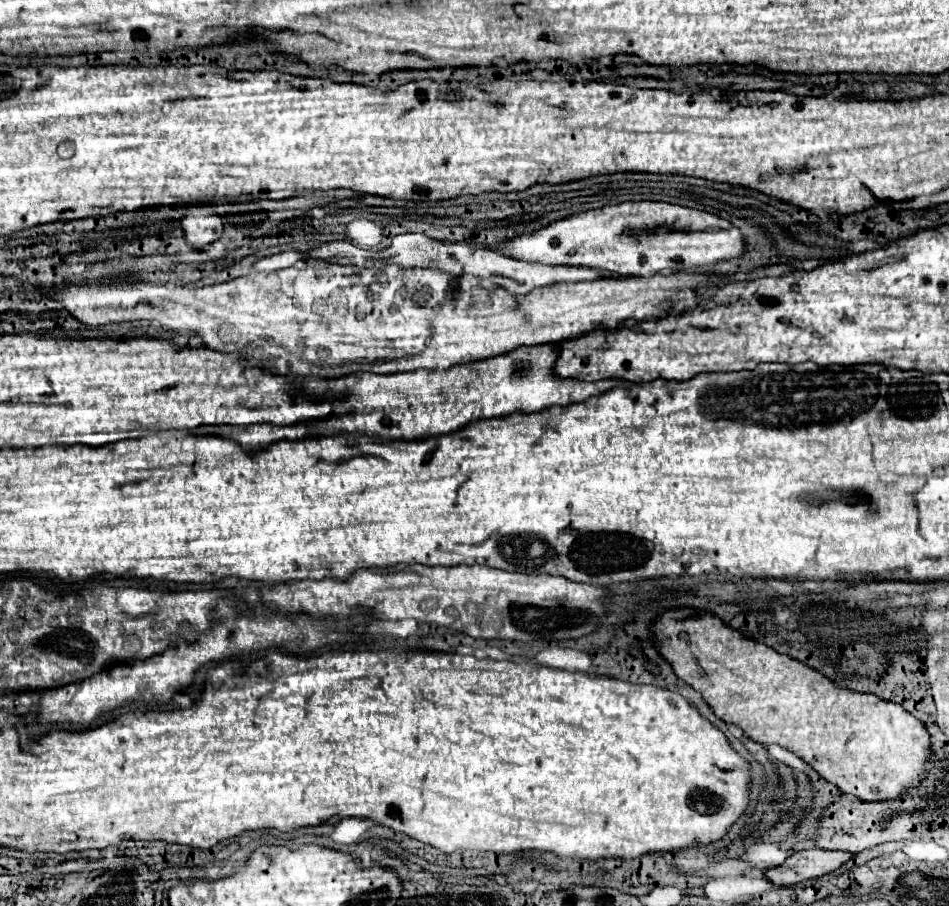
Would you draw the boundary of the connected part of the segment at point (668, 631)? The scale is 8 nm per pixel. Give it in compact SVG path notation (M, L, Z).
M683 610L663 612L657 618L653 632L661 656L673 666L675 674L685 684L703 694L717 718L741 728L743 734L757 744L777 744L797 754L841 792L867 802L883 802L901 798L909 788L919 786L927 778L925 766L933 756L931 734L921 720L907 712L901 704L883 700L875 694L843 688L819 670L811 670L807 664L787 654L779 654L765 644L743 638L737 630L725 626L711 614L687 618L687 612Z

